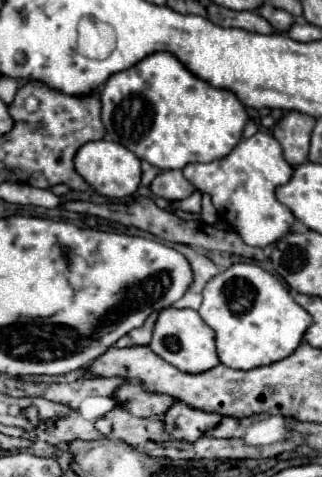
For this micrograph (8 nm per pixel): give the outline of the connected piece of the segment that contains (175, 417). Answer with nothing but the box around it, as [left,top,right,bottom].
[164,403,222,441]

